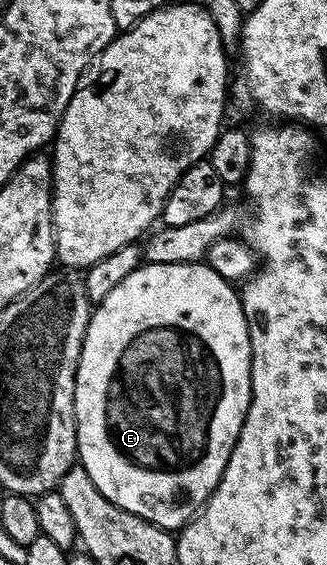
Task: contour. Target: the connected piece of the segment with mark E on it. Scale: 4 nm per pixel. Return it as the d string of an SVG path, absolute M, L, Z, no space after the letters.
M161 263L160 265L140 264L103 301L94 306L91 322L83 336L83 350L79 353L79 366L75 369L75 443L77 461L93 479L95 489L105 495L117 507L153 523L168 531L184 528L204 508L208 497L215 491L223 478L223 472L235 441L251 405L251 340L247 320L243 314L243 302L236 286L226 281L217 271L205 263Z

